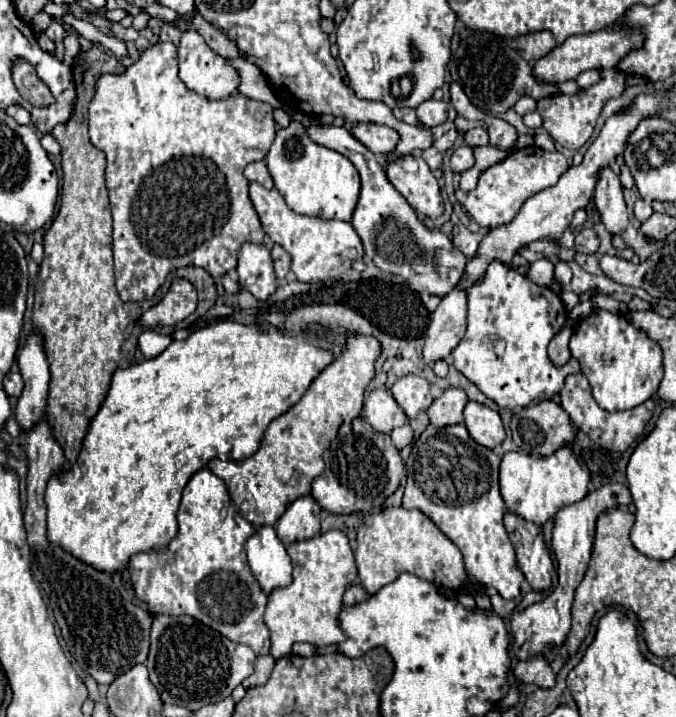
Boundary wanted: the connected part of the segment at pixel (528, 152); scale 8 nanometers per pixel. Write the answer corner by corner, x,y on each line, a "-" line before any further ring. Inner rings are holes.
537,145
515,149
503,161
487,167
479,175
477,187
473,191
469,191
469,193
457,191
457,199
465,205
469,215
481,227
493,229
493,227
499,227
499,225
511,221
517,215
517,211
521,209
521,205
525,203
527,197
555,185
559,181
559,177
567,171
567,167
569,167
569,163
559,151
547,153
547,151
539,149

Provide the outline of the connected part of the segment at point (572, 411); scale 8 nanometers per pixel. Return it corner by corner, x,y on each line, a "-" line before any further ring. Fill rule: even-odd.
583,373
577,375
569,375
565,379
565,387
561,389
561,407
571,415
573,423
577,425
577,429
581,429
589,439
593,439
595,443
599,443
601,447
609,449
609,451
625,451
633,445
633,441
643,433
645,423
651,419
653,409
655,409
655,401
649,399
633,409
627,411
617,411
617,413
609,413
605,409
601,409
591,393
589,381

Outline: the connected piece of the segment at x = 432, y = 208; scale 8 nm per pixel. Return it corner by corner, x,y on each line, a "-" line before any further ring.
399,157
399,161
387,163
387,179
407,199
407,203
429,219
443,215
443,197
435,175
423,157

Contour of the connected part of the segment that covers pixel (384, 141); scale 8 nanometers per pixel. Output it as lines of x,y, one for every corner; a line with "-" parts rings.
359,123
351,127
351,133
375,155
391,153
391,149
395,149
395,141
399,141
399,135
395,133
395,129
387,125
377,125
377,123

